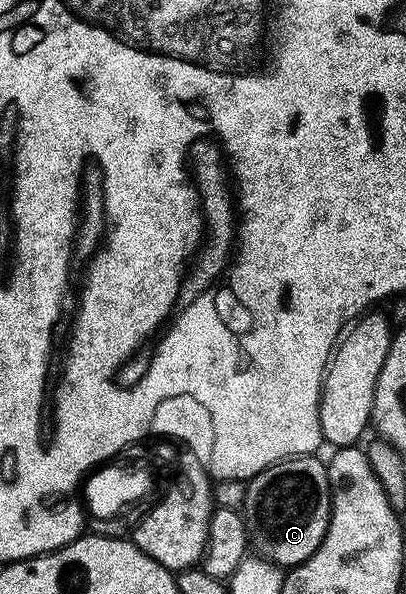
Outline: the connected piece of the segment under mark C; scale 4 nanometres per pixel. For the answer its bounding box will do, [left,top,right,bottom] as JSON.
[241,456,331,568]

